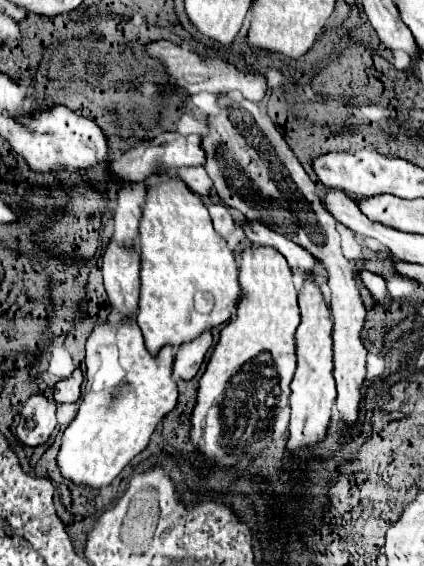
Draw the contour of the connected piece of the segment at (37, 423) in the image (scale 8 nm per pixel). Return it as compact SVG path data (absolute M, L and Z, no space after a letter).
M32 394L22 410L16 436L26 446L44 444L56 428L56 404L42 394Z

